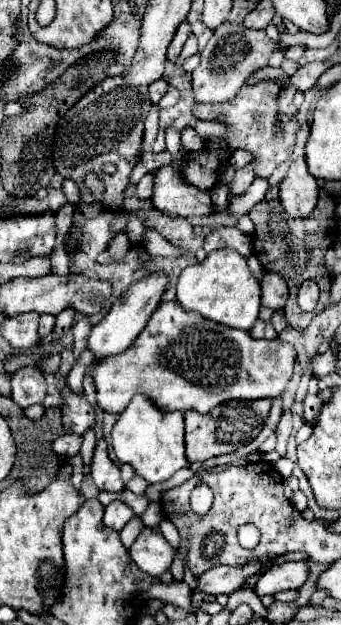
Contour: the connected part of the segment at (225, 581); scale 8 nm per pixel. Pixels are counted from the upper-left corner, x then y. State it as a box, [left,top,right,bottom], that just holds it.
[196,559,272,595]

